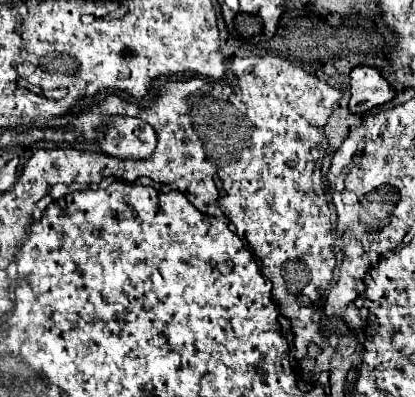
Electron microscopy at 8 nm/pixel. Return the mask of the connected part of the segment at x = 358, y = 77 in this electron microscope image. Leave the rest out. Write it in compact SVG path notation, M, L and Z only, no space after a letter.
M357 66L351 72L351 102L349 108L355 114L363 114L375 106L393 100L393 86L381 76L375 66Z

